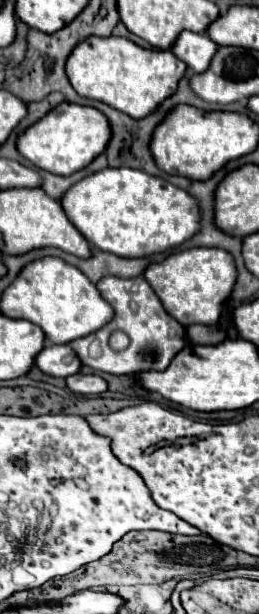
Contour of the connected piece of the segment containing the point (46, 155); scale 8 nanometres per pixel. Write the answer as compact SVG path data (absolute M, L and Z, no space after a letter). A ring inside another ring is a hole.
M63 101L51 111L47 111L45 117L41 117L37 123L33 123L31 127L23 129L17 135L17 151L43 171L57 175L71 175L83 169L87 163L91 163L95 155L105 151L109 135L111 129L103 113L99 113L93 107Z

